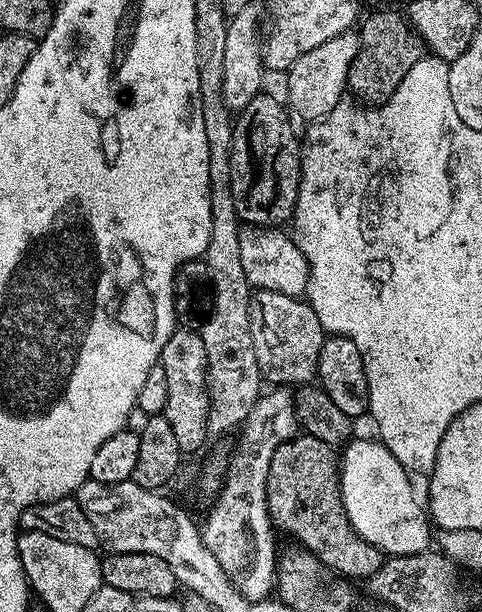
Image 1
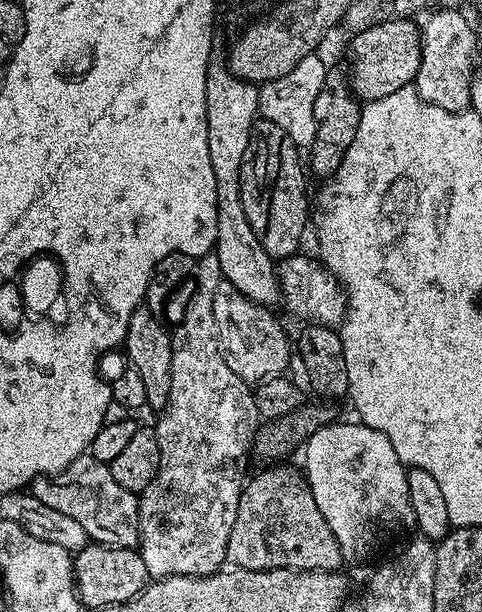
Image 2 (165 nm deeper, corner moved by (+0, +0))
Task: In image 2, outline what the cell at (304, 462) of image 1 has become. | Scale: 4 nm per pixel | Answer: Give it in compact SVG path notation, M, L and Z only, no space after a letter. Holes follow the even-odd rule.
M286 466L261 467L261 472L257 476L250 477L249 475L246 483L241 487L238 514L230 530L227 563L237 568L256 571L275 568L337 571L345 563L344 555L338 546L338 538L334 538L334 530L326 526L326 518L322 518L322 510L318 510L318 502L314 502L314 494L308 489L308 482L303 471L299 467L282 467Z

